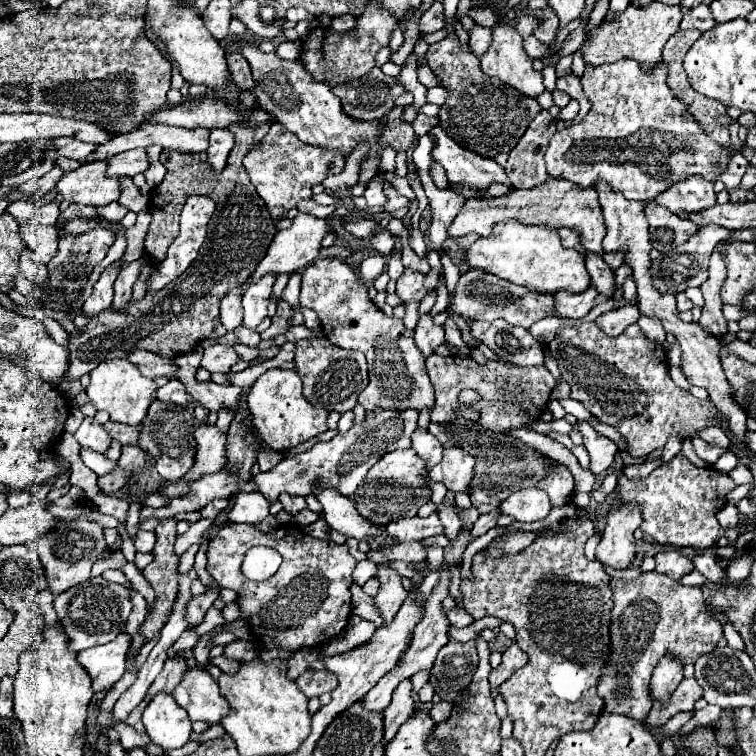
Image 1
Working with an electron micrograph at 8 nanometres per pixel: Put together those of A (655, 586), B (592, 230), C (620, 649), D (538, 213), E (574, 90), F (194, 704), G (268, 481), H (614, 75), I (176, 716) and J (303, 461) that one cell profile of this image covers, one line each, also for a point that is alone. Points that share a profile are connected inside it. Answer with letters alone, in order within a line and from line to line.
A C
B D
E
F
G J
H
I

